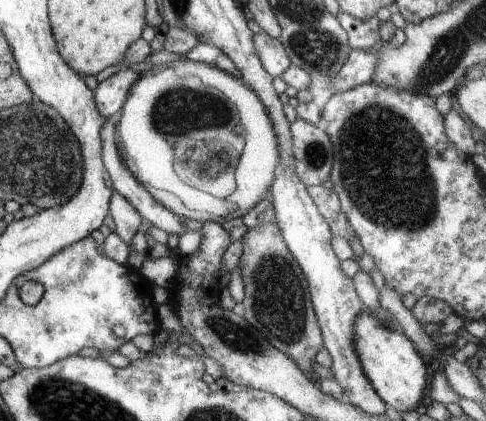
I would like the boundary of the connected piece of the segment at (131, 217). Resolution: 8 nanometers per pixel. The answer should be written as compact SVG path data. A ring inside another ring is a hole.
M113 190L109 201L109 214L115 223L114 233L128 245L138 233L143 217L119 191Z

